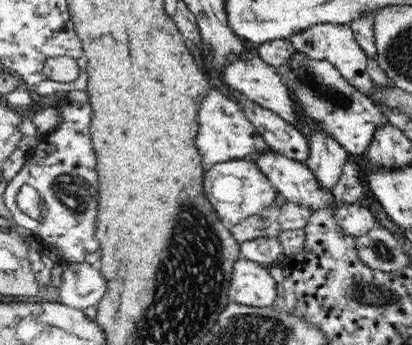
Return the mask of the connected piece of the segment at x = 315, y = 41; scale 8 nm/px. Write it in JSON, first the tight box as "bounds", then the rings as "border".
{"bounds":[290,25,373,94],"border":[[[316,25],[306,29],[303,33],[291,36],[290,40],[295,44],[295,47],[297,47],[303,55],[307,55],[310,60],[326,61],[333,64],[333,66],[337,68],[339,75],[343,77],[349,85],[352,85],[364,94],[367,93],[367,89],[369,89],[369,85],[371,85],[373,81],[366,70],[366,52],[355,39],[351,25]]]}

